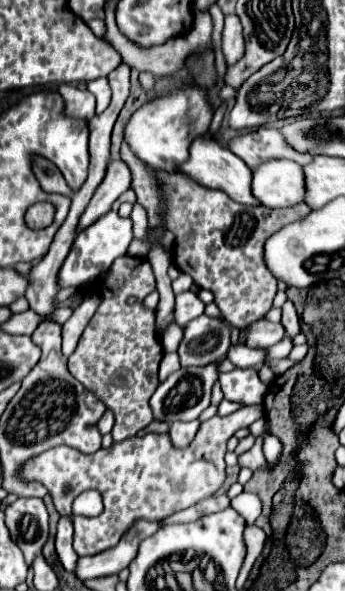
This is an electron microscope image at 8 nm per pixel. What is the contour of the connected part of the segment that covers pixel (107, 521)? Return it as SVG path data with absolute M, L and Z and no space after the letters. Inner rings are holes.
M264 405L240 407L228 417L212 417L200 425L196 439L186 449L174 449L168 443L168 435L148 433L144 437L130 437L122 443L112 443L110 449L98 449L96 453L80 453L68 445L48 449L32 461L26 461L18 469L20 481L40 481L56 501L60 515L72 513L72 501L86 489L100 491L104 499L104 511L98 517L74 517L74 551L82 555L96 555L110 547L116 547L120 537L140 519L158 521L176 511L188 509L202 499L212 497L226 479L226 443L242 427L248 427L256 419L264 417ZM64 485L70 485L70 493L64 493Z

